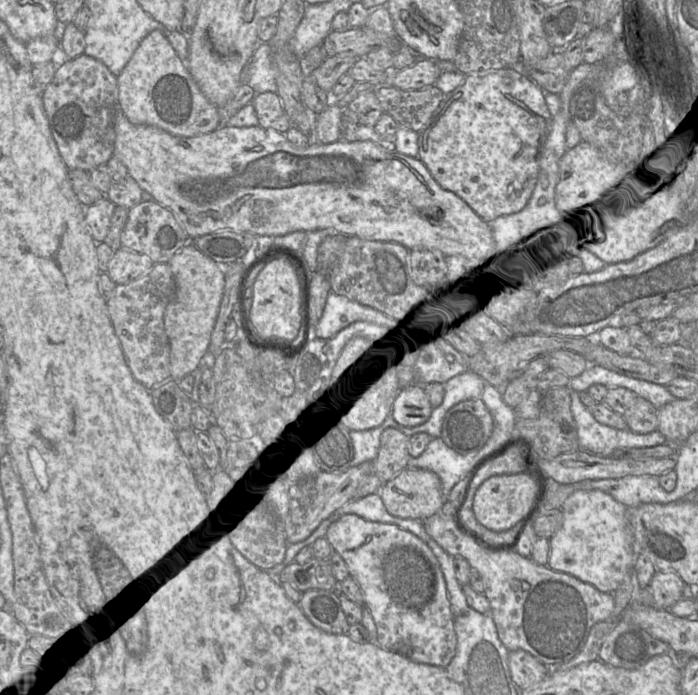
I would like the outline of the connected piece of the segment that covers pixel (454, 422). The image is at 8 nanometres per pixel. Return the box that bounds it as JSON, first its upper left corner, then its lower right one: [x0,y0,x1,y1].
[441,399,494,454]

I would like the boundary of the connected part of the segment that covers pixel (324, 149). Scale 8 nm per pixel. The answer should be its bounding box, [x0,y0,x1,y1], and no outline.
[113,109,499,260]

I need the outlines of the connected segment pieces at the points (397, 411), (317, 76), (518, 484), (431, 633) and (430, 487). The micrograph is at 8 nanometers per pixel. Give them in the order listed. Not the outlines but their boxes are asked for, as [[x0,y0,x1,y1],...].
[[392,385,432,427],[311,52,357,92],[473,474,537,532],[325,513,457,667],[380,468,445,520]]

